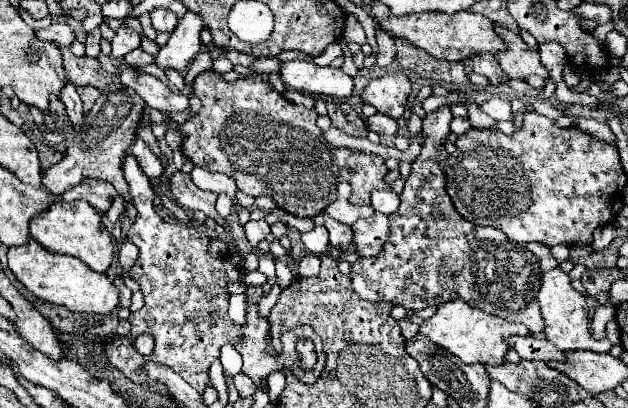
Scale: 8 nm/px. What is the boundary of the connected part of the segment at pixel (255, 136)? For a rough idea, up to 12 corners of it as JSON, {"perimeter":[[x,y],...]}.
{"perimeter":[[201,73],[183,155],[315,217],[383,157],[329,145],[269,83]]}

